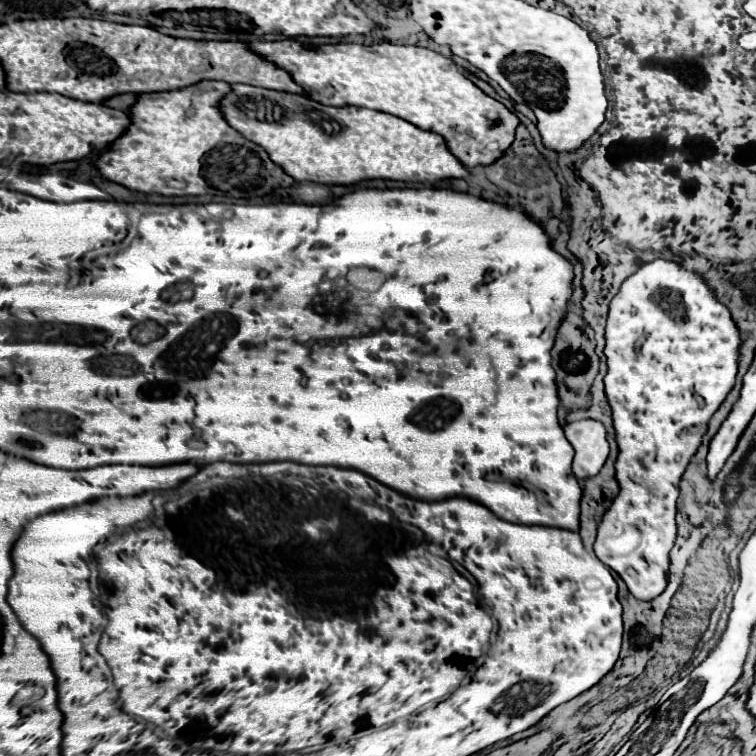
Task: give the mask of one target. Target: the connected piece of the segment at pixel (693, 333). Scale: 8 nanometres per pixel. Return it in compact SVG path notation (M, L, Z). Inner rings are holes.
M654 259L652 263L642 265L622 283L618 295L610 301L604 337L604 355L608 357L608 375L604 377L604 383L620 449L616 459L620 493L598 525L594 551L604 565L624 579L636 599L650 601L668 585L668 553L676 539L674 517L680 477L688 459L700 447L710 417L734 385L738 373L738 347L742 341L728 309L716 299L704 279L666 259Z

